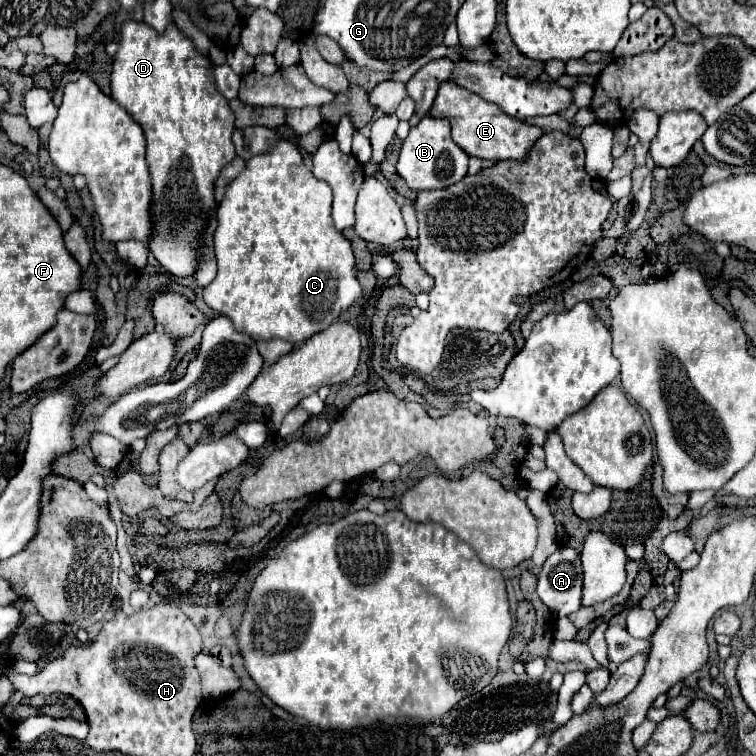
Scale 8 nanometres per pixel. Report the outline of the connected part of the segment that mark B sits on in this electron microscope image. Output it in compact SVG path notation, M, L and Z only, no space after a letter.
M424 116L418 126L410 128L408 138L402 142L396 172L406 180L410 190L442 190L460 182L468 174L468 154L454 144L446 120Z

